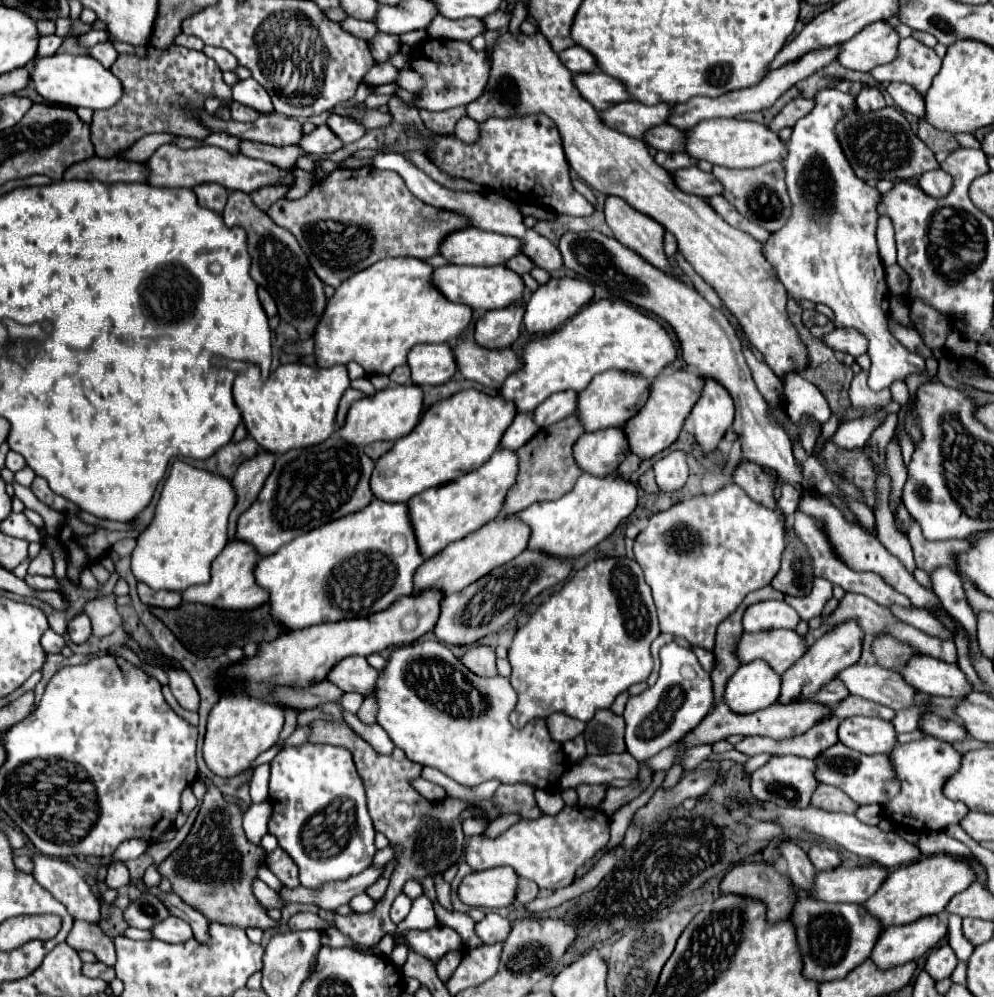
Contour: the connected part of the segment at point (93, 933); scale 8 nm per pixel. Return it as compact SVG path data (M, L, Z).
M75 920L73 930L67 936L67 944L75 950L89 950L107 966L115 964L113 940L103 934L99 924L85 924L85 920Z

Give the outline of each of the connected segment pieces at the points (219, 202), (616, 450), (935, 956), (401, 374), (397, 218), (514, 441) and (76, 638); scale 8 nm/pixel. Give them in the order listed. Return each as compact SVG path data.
M201 184L197 188L193 188L193 192L197 194L199 198L199 206L203 208L209 208L213 212L223 212L225 208L225 202L227 202L227 188L221 188L219 184Z
M605 428L597 432L585 432L573 446L573 458L583 472L595 476L607 476L625 460L629 444L621 428Z
M943 944L943 946L933 948L929 952L929 956L927 956L927 962L925 962L925 970L935 980L949 978L951 972L955 970L955 966L957 966L957 956L955 956L955 952L951 950L949 944Z
M399 366L389 374L389 378L395 384L409 384L411 382L411 368L409 366Z
M375 166L337 168L325 180L321 180L321 184L311 188L307 196L299 200L287 200L287 198L277 200L267 210L267 214L275 224L295 234L301 248L309 256L309 262L317 272L317 276L321 276L325 284L337 288L355 272L361 272L387 256L417 256L423 260L437 256L445 234L453 234L455 230L463 230L471 226L469 220L465 220L465 216L457 216L457 212L443 212L439 208L433 208L431 204L417 200L411 192L405 194L403 188L407 186L395 172L383 172Z
M517 414L517 418L511 422L511 426L505 430L499 448L509 448L517 450L525 442L529 442L537 432L537 426L533 426L531 414Z
M87 614L75 616L75 618L69 622L69 626L67 626L67 634L69 634L69 638L71 638L73 642L77 642L77 644L85 642L85 640L91 636L91 620L89 620L89 616L87 616Z

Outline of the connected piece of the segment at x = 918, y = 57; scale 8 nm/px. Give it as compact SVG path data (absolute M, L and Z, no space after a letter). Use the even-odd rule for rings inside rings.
M905 38L899 44L899 56L889 64L873 68L871 76L881 84L885 84L887 80L907 82L925 96L925 90L929 90L931 80L939 72L939 68L941 58L933 48L921 44L915 38Z

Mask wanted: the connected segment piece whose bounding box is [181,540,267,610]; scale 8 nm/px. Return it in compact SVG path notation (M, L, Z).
M233 540L233 544L227 544L225 550L213 560L211 564L211 582L205 586L193 586L187 588L183 594L185 602L197 602L197 604L209 604L213 608L229 608L229 610L249 610L259 608L267 602L267 592L257 586L253 578L253 568L257 564L257 552L251 544Z

